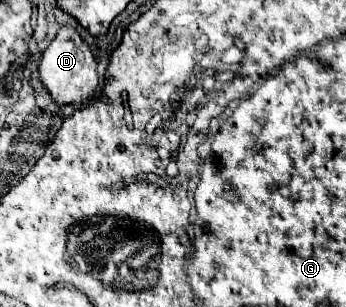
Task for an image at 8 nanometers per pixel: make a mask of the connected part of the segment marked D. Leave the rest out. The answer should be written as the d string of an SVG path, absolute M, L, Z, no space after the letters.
M61 27L39 61L39 79L59 107L89 103L97 89L97 61L73 27Z

